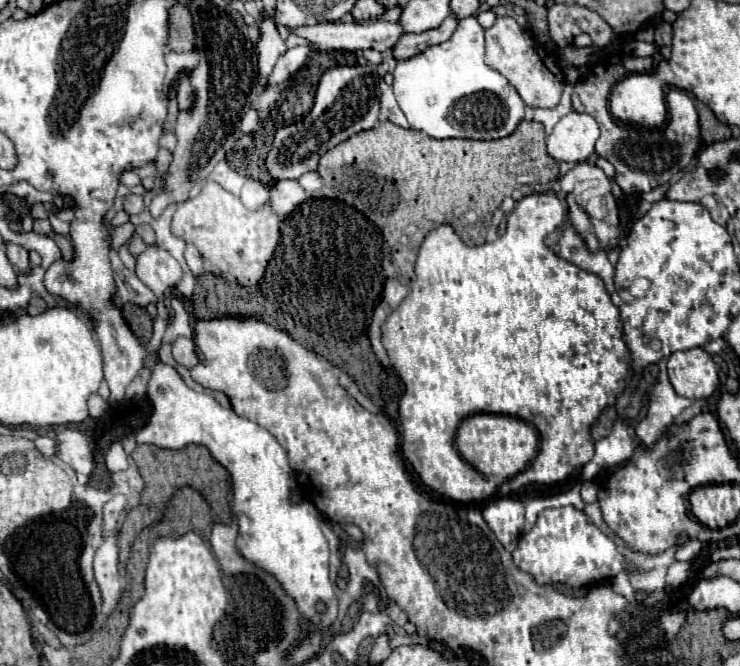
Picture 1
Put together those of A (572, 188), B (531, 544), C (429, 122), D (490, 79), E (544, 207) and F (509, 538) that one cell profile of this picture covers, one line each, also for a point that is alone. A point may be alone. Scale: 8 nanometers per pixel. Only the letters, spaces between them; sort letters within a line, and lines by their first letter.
A
B
C D
E
F

